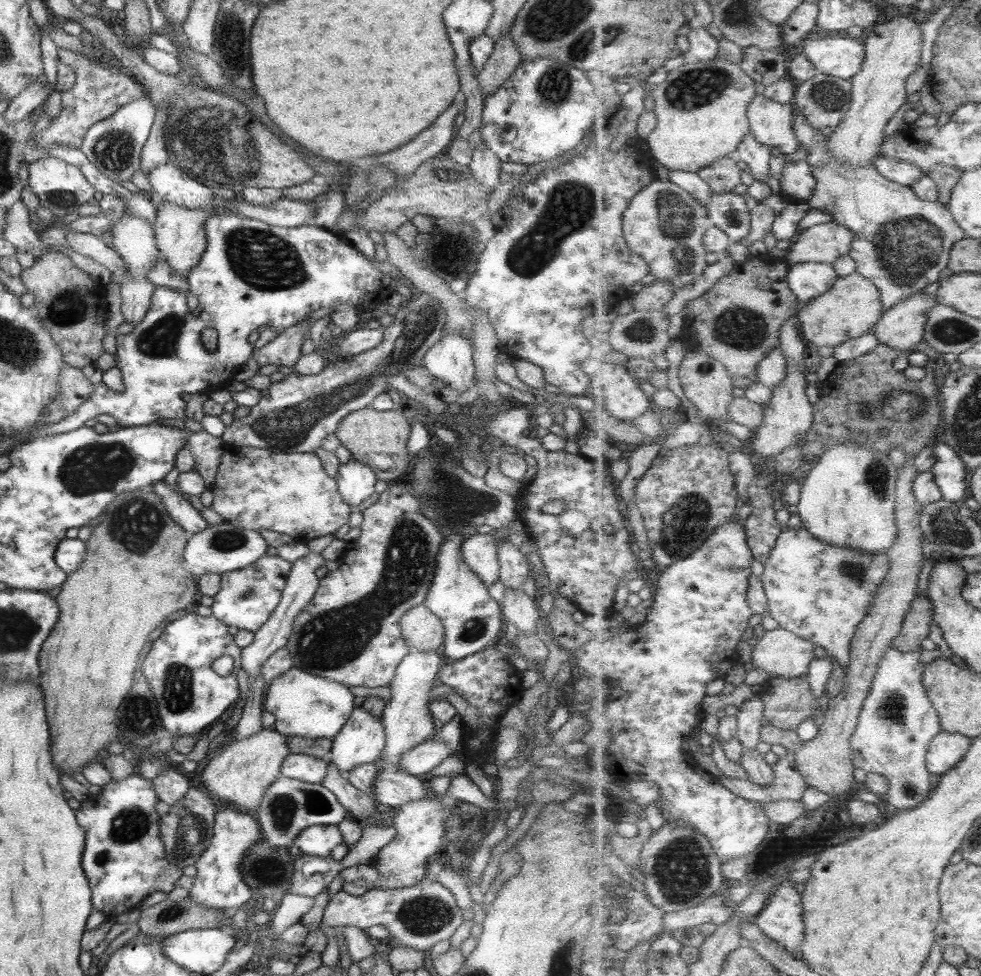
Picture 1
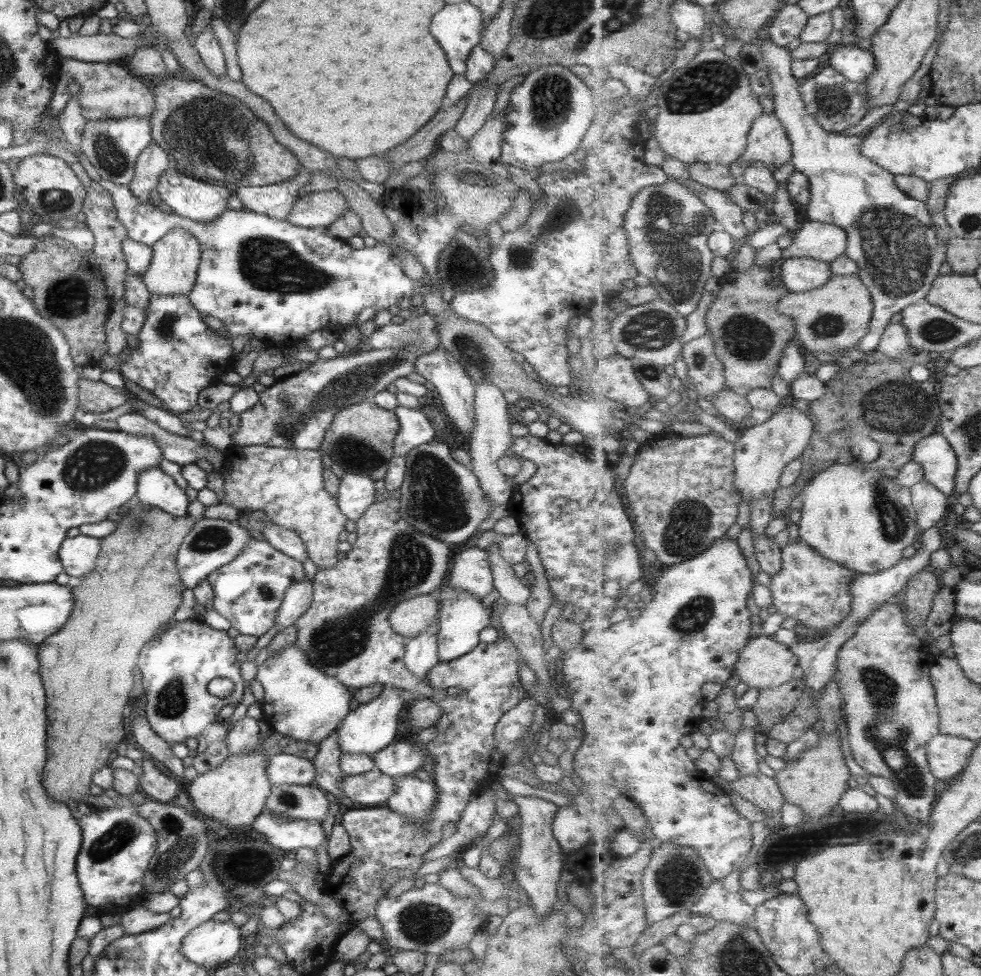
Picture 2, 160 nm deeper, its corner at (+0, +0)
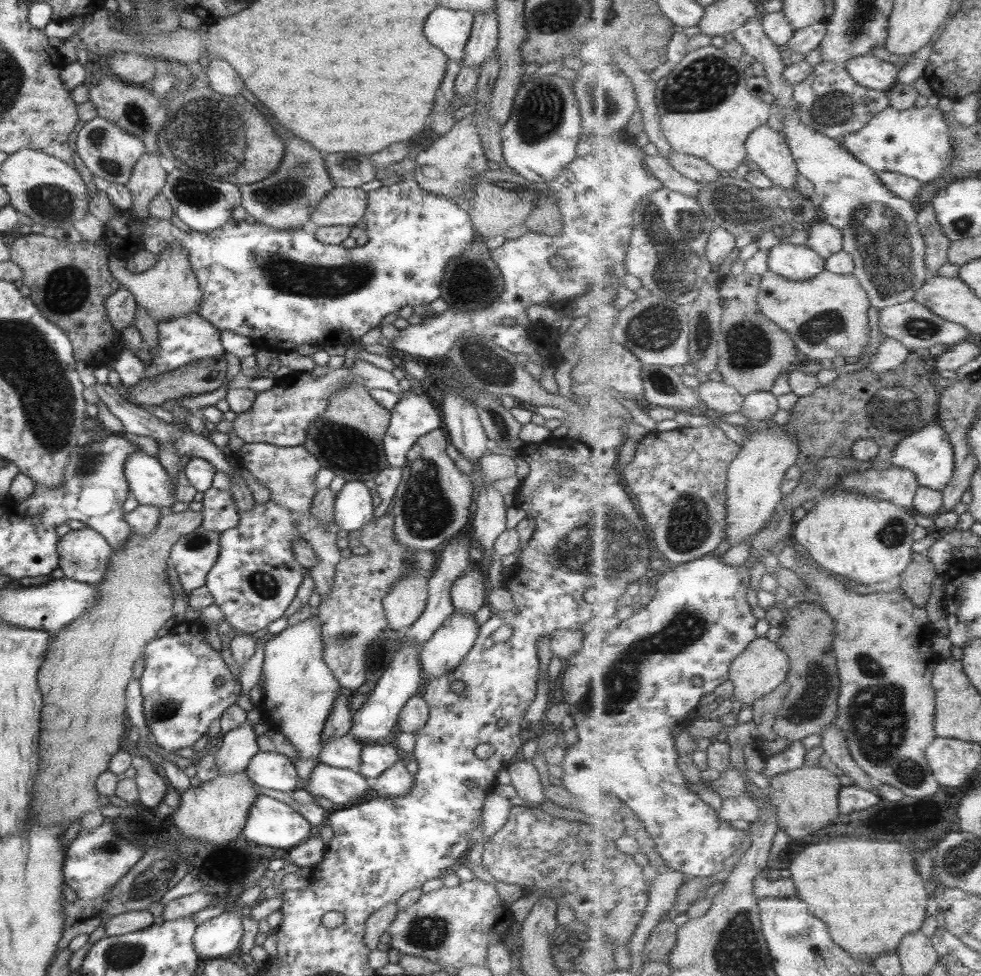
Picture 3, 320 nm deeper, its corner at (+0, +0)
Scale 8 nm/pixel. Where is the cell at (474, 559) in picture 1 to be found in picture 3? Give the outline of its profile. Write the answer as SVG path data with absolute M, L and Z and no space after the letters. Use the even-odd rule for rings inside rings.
M471 565L453 581L450 588L450 600L455 612L463 615L474 615L485 604L486 574Z

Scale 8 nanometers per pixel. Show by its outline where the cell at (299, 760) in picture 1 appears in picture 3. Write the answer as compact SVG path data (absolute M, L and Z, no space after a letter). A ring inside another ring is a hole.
M257 751L244 773L252 784L261 788L290 793L300 785L292 761L282 754Z

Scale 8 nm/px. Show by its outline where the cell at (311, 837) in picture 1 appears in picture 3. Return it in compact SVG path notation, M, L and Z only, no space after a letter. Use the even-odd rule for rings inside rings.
M255 795L241 835L249 842L273 848L293 848L309 837L310 824L287 804Z

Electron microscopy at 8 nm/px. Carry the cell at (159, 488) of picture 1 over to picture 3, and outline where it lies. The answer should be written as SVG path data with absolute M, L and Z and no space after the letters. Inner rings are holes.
M135 449L126 456L123 470L126 487L139 505L153 505L161 510L162 508L169 509L176 501L174 499L174 487L168 483L168 474L155 457L149 456L141 449Z

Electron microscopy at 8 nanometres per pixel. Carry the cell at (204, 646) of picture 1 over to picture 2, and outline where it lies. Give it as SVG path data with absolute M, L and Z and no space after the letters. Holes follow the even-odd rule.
M198 617L183 622L175 621L159 638L149 640L139 652L137 666L139 666L145 697L143 715L148 720L151 731L169 746L184 743L187 738L199 737L205 726L214 720L213 718L223 706L241 702L244 687L239 673L241 661L234 640L227 635L227 632L213 630ZM213 678L227 678L231 681L234 685L233 694L225 698L211 696L206 686Z

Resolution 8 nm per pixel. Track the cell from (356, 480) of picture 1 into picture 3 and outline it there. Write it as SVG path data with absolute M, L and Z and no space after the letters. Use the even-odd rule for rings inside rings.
M346 482L334 498L334 524L345 532L360 530L372 520L373 502L362 482Z

